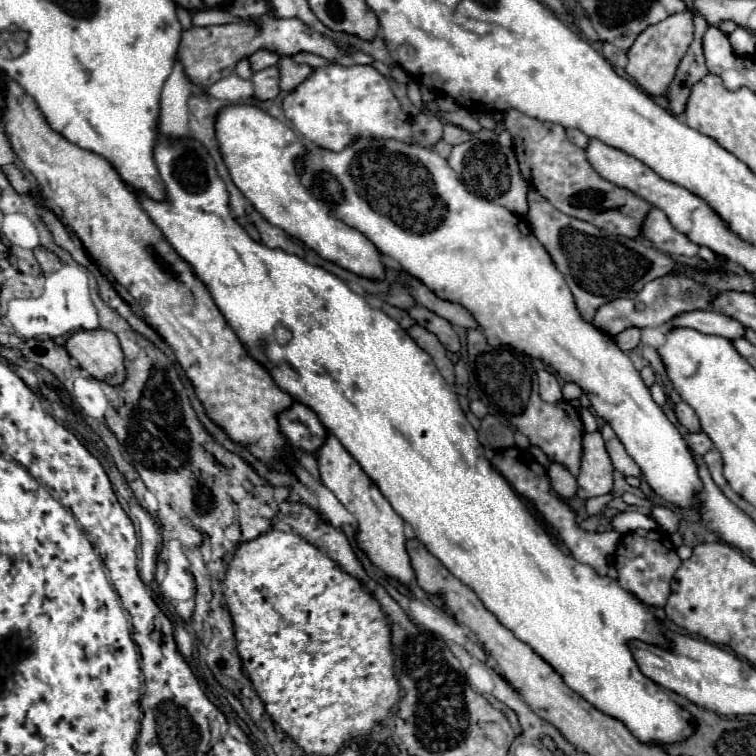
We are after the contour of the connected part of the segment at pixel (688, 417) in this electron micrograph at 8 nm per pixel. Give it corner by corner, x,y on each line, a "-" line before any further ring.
679,401
675,405
675,415
677,415
677,421
687,429
687,431
699,431
699,417
697,413
685,403
685,401

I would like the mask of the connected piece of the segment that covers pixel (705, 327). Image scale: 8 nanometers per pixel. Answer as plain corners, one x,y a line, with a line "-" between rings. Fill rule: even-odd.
697,309
697,311
679,313
671,319
671,329
677,329
677,327
695,329
699,333
719,335
725,339
737,339
737,337
743,337
745,333
745,327
739,321
723,313
717,313
713,309

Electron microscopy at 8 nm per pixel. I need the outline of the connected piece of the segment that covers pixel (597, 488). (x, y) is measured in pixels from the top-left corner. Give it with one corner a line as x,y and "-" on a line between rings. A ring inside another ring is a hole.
585,433
583,437
583,463
577,477
579,497
591,499
607,495
613,489
613,463
599,433

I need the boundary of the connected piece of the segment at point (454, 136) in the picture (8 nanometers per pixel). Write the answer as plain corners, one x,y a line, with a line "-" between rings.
445,123
445,131
443,131
443,139
451,145
459,145
471,139
471,133
467,133
465,129
453,125
453,123

